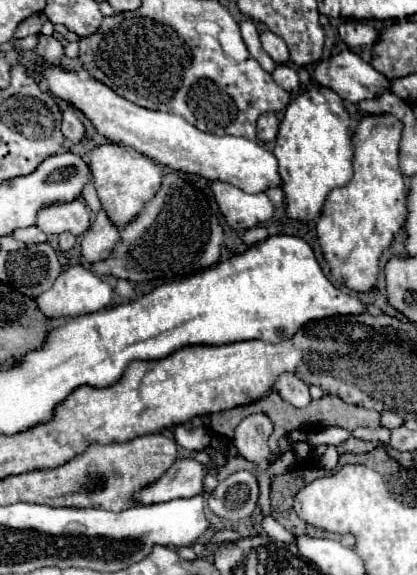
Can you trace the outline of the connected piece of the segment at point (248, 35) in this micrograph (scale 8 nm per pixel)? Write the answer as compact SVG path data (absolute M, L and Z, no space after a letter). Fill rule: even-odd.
M240 21L240 33L242 33L242 39L250 51L250 55L262 65L262 69L266 69L268 73L272 73L272 69L276 67L276 63L272 61L272 57L262 49L260 45L260 39L258 39L258 29L252 21Z

